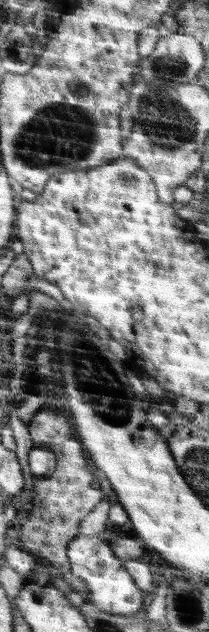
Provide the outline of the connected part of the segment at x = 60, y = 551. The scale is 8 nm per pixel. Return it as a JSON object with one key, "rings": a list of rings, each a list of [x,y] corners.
{"rings":[[[41,410],[37,414],[37,422],[29,424],[29,432],[33,438],[33,444],[45,444],[53,448],[57,458],[55,470],[44,477],[34,479],[34,490],[32,493],[32,511],[29,520],[20,527],[19,544],[21,548],[31,553],[37,559],[49,561],[51,567],[57,569],[60,576],[71,571],[69,563],[68,547],[79,532],[81,520],[93,511],[103,501],[101,489],[93,490],[91,480],[93,472],[87,464],[85,452],[77,436],[73,434],[69,420],[55,414],[53,410]]]}

